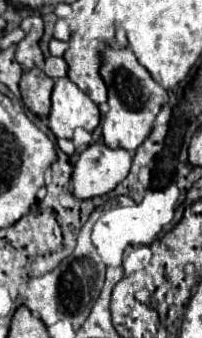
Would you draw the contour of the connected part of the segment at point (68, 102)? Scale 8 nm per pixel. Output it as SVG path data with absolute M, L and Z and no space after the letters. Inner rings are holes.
M69 77L55 81L49 113L49 129L55 137L71 139L77 127L93 131L99 121L97 105Z

